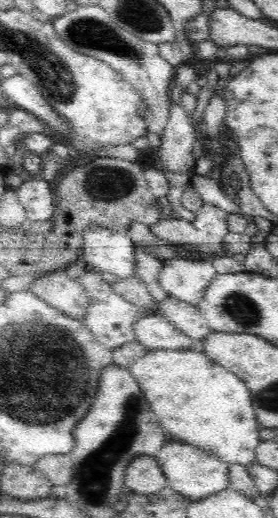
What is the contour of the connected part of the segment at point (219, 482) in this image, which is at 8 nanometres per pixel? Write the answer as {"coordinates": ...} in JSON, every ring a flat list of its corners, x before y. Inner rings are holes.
{"coordinates":[[169,438,157,451,155,458,166,476,167,486,192,501,217,494,229,487,229,464,198,446]]}

